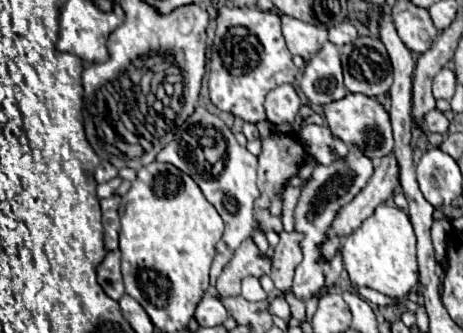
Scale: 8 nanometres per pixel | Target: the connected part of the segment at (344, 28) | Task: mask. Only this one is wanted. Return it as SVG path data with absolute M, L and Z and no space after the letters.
M341 22L333 28L329 28L329 42L333 42L335 46L343 46L343 44L349 44L357 38L357 30L351 22Z

